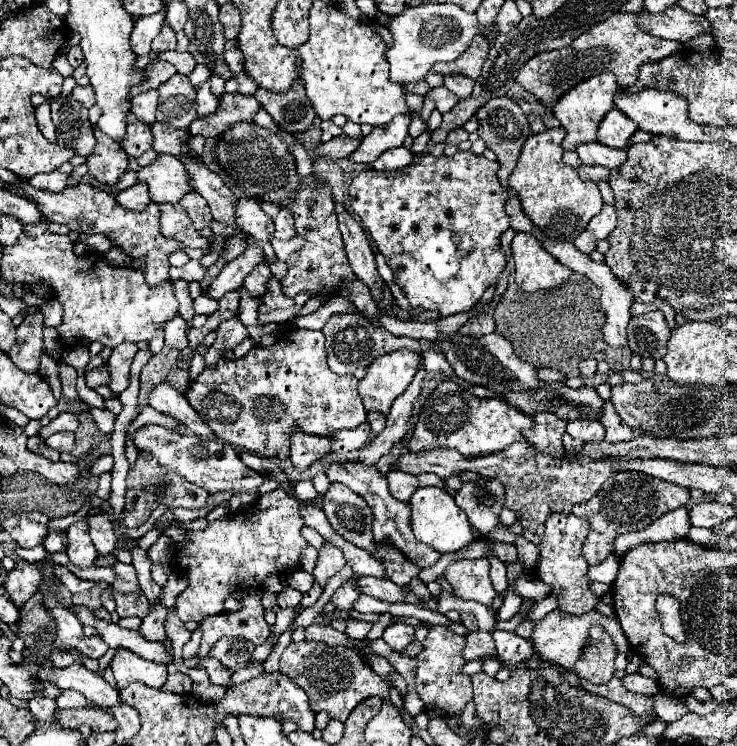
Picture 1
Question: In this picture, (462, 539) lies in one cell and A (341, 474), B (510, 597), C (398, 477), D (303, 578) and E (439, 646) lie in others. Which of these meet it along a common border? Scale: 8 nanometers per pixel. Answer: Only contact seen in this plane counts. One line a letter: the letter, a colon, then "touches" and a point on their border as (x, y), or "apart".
A: touches (415, 535)
B: apart
C: touches (413, 493)
D: apart
E: apart

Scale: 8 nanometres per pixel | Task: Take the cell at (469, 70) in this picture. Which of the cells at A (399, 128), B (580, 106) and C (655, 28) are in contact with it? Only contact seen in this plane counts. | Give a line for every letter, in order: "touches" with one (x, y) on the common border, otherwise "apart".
A: apart
B: apart
C: apart

